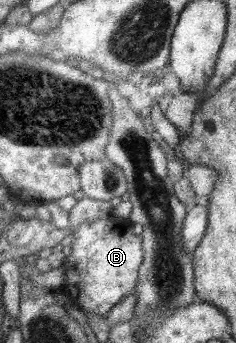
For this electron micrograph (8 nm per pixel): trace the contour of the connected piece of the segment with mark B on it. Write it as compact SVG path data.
M110 215L100 220L84 220L72 229L66 228L68 234L72 235L71 251L62 264L64 283L59 290L70 297L85 316L105 318L110 308L137 287L143 255L140 236L130 233L130 224L128 219L126 227L125 219Z

